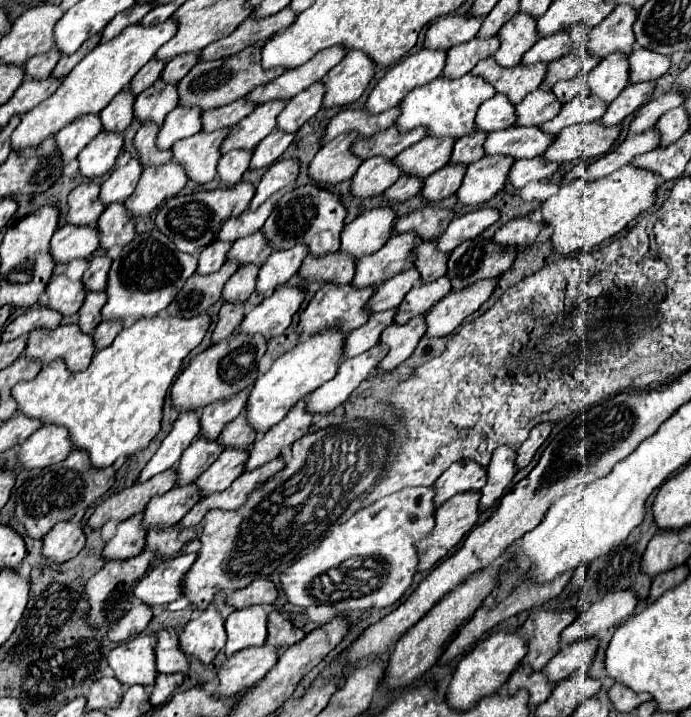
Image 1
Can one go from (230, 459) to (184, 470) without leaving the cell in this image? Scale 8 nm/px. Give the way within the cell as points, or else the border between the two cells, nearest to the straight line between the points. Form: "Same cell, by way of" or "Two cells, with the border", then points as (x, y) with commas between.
Two cells, with the border (195, 483), (195, 480), (205, 470), (208, 470), (209, 466), (223, 453), (224, 448)

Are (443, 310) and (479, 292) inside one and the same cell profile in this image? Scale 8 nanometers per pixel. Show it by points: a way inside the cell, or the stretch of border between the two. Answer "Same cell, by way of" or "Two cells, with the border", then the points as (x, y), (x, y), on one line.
Same cell, by way of (445, 302)

